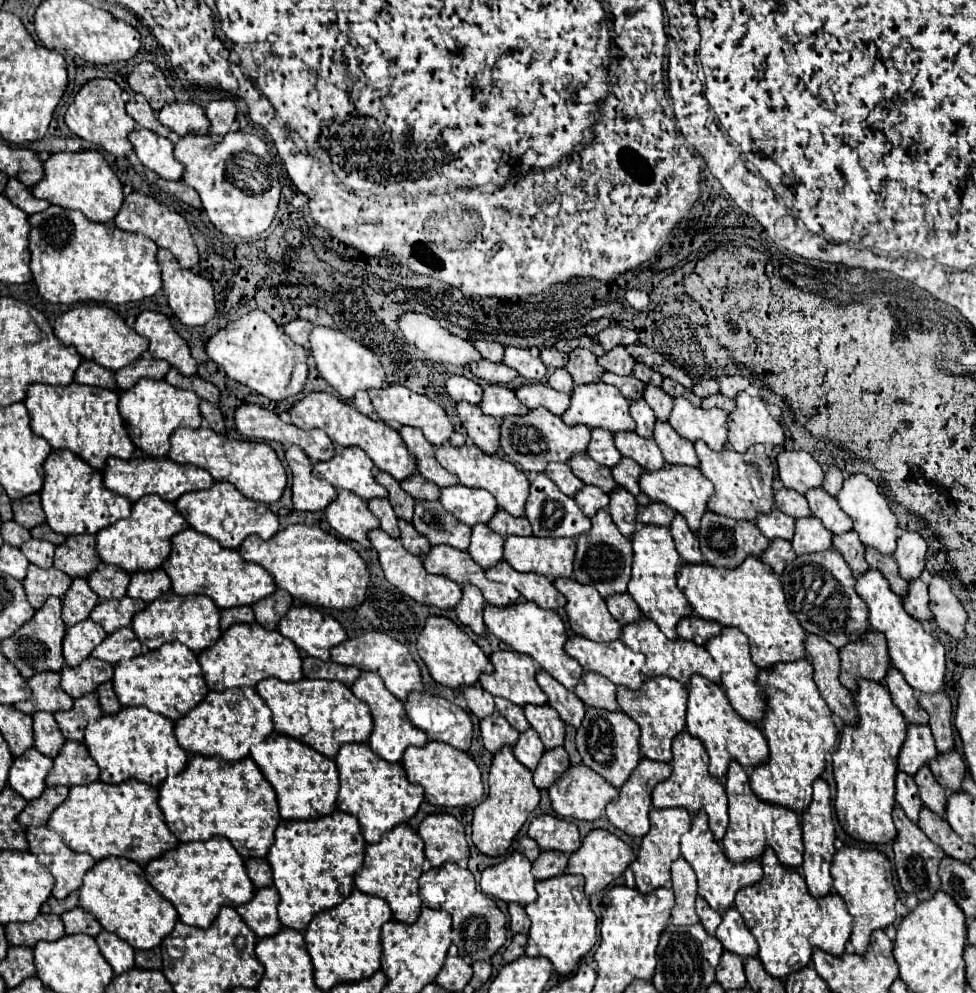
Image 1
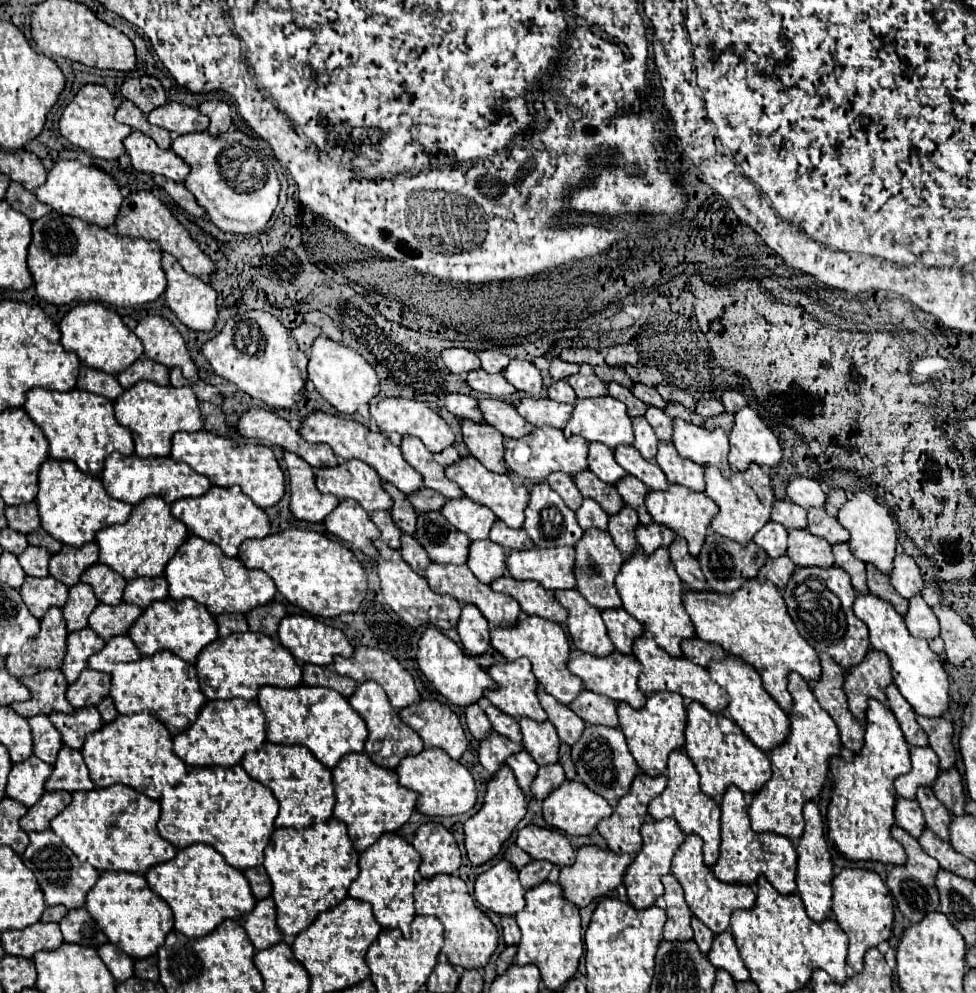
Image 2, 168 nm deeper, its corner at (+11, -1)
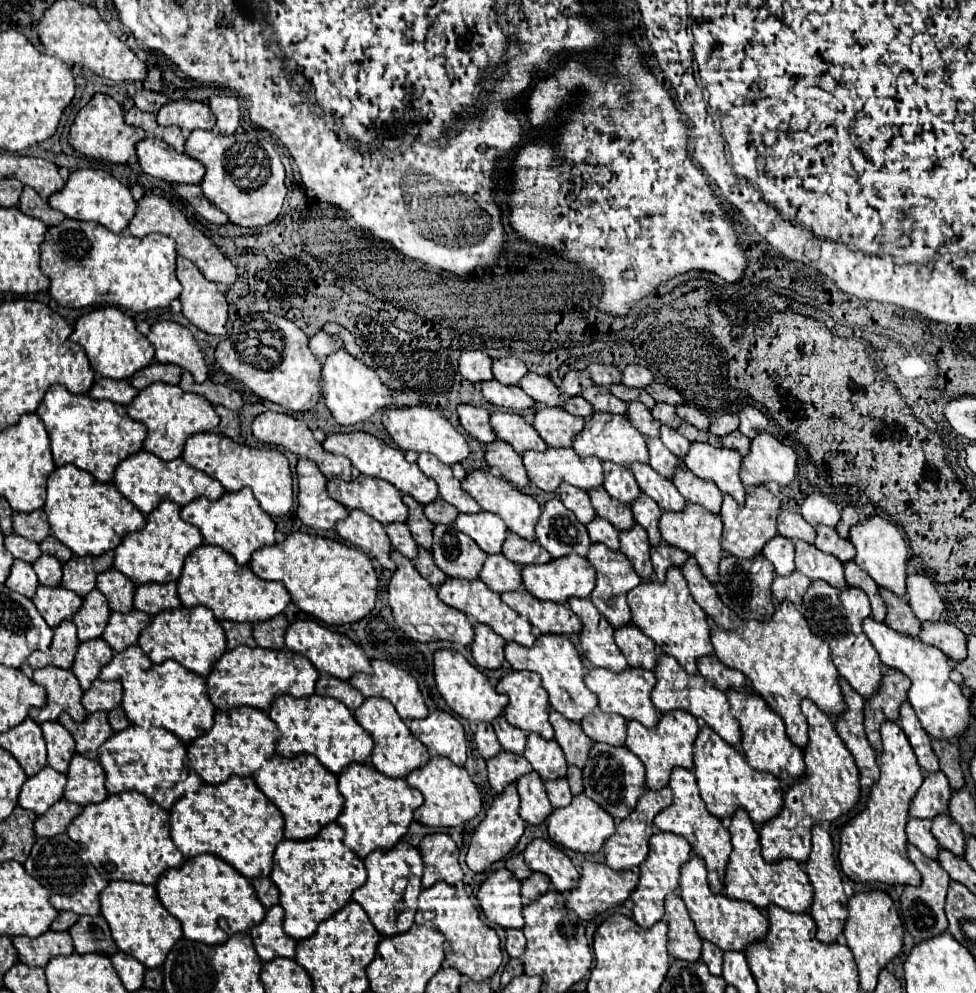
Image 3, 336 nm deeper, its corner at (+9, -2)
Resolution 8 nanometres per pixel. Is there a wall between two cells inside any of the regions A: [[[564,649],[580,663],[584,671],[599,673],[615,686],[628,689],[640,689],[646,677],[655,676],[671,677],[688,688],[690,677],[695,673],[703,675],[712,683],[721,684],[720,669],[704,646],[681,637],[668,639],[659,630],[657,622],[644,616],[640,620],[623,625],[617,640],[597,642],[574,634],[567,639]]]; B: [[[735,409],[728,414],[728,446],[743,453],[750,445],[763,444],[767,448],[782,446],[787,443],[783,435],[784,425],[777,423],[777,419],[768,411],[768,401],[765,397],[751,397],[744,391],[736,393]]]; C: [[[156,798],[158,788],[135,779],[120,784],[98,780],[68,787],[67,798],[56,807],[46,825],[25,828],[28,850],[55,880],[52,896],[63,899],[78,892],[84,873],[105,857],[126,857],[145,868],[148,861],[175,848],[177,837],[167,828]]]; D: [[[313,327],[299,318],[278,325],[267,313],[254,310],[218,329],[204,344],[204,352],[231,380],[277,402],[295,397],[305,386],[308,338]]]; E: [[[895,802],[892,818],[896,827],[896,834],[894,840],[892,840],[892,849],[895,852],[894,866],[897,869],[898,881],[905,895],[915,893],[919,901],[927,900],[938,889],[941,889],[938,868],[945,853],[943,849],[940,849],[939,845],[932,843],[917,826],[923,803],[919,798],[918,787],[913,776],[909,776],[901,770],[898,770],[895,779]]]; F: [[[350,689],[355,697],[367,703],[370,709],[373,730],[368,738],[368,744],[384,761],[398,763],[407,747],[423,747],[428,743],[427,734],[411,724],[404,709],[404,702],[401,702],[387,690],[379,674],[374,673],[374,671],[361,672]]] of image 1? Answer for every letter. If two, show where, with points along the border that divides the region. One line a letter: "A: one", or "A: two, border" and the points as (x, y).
A: two, border (618, 639), (642, 654), (641, 671), (646, 676)
B: one
C: two, border (45, 825), (56, 832), (70, 848), (76, 852), (86, 852), (96, 860)
D: two, border (282, 325), (282, 330), (307, 351)
E: two, border (896, 804), (900, 806), (910, 820), (916, 823)
F: one

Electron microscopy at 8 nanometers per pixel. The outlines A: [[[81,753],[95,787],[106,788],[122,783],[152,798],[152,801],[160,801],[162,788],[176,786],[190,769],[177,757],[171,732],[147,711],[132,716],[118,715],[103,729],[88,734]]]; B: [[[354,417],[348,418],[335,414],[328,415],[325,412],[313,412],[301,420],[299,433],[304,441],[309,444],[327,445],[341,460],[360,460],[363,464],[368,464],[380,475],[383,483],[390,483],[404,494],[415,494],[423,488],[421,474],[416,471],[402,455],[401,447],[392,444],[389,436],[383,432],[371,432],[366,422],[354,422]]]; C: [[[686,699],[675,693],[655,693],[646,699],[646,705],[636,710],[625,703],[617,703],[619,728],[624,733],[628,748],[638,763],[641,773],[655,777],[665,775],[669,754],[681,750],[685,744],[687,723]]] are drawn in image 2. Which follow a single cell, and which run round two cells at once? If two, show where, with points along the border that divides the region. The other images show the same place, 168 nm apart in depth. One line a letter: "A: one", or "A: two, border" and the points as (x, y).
A: one
B: one
C: one

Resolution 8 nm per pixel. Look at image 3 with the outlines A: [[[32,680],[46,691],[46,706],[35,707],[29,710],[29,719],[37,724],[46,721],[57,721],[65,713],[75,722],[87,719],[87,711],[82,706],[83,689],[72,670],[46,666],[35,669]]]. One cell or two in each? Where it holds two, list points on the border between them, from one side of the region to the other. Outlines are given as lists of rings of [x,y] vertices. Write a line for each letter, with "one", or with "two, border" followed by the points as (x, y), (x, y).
A: one

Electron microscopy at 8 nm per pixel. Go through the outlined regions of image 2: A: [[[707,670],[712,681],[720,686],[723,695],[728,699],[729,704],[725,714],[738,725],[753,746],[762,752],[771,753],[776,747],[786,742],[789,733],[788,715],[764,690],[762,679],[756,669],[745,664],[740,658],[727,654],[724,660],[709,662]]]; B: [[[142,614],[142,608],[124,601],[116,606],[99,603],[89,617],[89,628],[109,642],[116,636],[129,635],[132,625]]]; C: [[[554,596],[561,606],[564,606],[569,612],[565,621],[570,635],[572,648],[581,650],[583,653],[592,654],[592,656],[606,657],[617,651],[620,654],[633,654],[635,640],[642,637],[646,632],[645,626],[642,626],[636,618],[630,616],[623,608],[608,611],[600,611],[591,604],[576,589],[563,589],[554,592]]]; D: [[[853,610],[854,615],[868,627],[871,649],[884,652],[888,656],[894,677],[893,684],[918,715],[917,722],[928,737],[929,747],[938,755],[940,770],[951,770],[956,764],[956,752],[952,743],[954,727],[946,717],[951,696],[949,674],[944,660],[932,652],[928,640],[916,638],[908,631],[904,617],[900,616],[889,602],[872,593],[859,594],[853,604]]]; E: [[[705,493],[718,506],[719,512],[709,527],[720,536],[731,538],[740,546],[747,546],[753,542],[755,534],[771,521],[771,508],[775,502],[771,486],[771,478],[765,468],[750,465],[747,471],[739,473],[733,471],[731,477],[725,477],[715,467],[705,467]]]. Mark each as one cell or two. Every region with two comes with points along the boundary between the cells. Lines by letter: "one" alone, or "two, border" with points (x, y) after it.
A: one
B: one
C: two, border (601, 611), (603, 624), (615, 650)
D: two, border (918, 716), (932, 717), (945, 716)
E: one

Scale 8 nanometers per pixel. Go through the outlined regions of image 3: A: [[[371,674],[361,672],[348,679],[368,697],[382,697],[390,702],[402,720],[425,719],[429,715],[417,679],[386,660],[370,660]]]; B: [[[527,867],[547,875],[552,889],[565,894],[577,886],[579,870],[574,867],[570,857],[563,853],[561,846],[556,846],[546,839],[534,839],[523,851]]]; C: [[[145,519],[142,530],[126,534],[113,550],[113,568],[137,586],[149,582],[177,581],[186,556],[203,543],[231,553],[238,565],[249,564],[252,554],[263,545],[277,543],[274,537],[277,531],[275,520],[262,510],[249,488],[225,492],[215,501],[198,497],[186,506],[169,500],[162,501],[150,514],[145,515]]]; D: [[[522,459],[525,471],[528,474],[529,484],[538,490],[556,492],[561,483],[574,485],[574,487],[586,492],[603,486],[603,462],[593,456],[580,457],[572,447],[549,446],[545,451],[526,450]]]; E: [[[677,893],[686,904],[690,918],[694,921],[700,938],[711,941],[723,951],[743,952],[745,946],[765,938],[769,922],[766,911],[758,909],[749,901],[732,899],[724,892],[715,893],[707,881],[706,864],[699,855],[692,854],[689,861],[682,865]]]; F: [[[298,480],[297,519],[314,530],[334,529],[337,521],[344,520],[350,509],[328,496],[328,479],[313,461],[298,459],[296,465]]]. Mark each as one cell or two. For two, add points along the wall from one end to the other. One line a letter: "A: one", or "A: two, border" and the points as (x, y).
A: one
B: one
C: two, border (181, 506), (179, 515), (198, 529), (204, 542)
D: one
E: one
F: one

